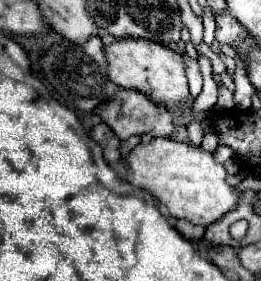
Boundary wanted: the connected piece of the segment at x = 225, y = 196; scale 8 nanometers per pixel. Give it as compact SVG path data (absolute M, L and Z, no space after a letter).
M152 139L148 145L136 145L126 159L126 181L134 187L146 189L162 201L172 217L208 227L238 207L244 195L226 181L226 169L222 164L232 157L232 150L225 145L219 145L214 153L210 153L202 147L178 143L174 139Z

